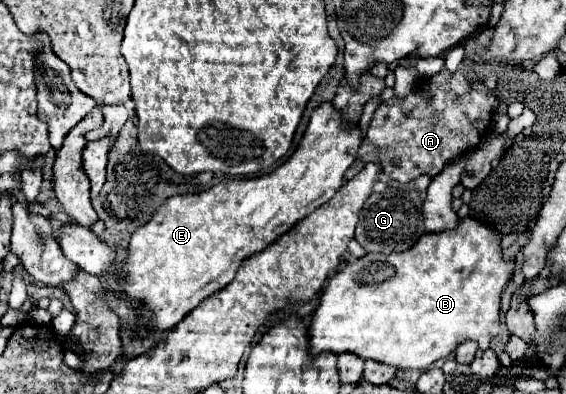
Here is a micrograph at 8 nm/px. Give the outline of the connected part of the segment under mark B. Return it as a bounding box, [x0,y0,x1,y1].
[310,217,516,371]

